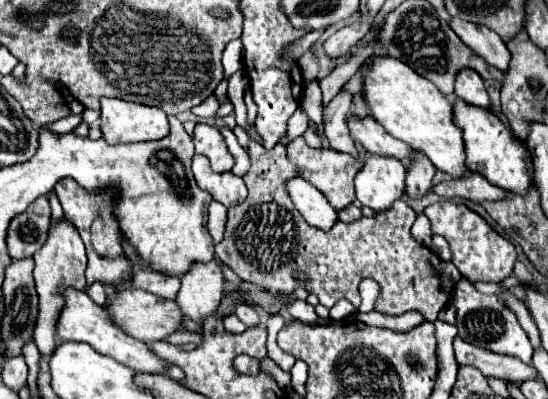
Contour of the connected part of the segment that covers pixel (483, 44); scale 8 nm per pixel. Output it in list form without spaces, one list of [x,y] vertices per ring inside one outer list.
[[[451,18],[449,26],[453,28],[453,32],[457,32],[457,36],[463,40],[463,44],[467,44],[481,58],[485,58],[485,62],[489,62],[491,66],[495,66],[501,72],[507,70],[509,58],[511,58],[509,50],[505,46],[505,42],[493,30],[477,26],[473,22],[465,22],[461,18]]]

